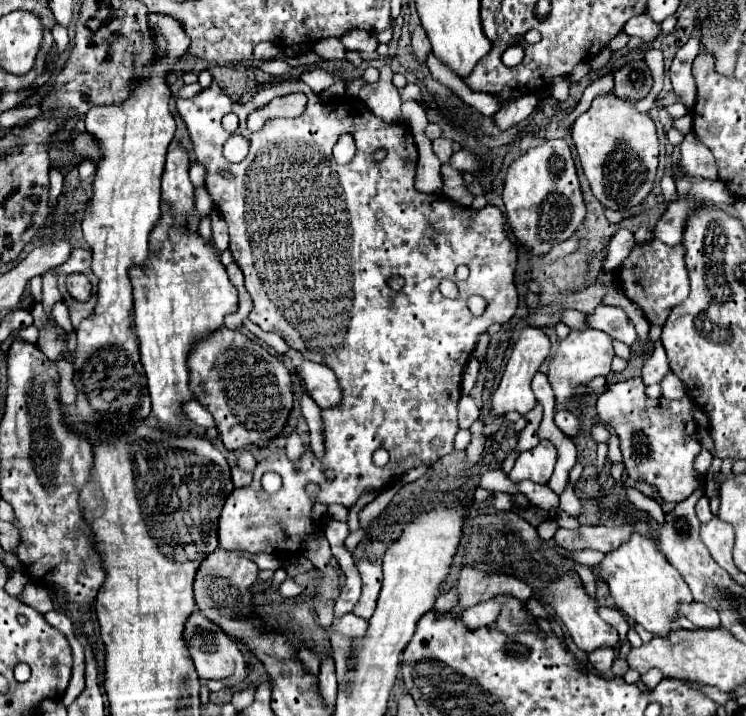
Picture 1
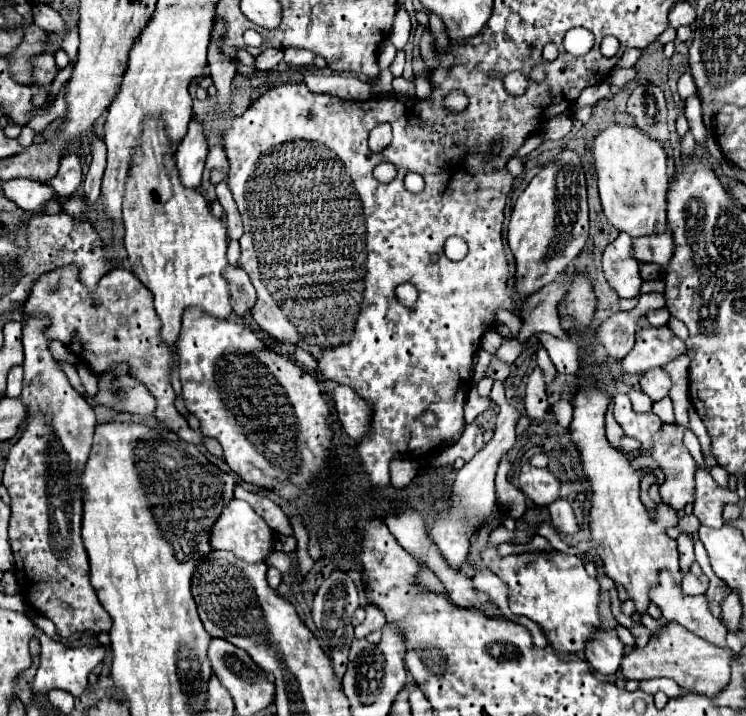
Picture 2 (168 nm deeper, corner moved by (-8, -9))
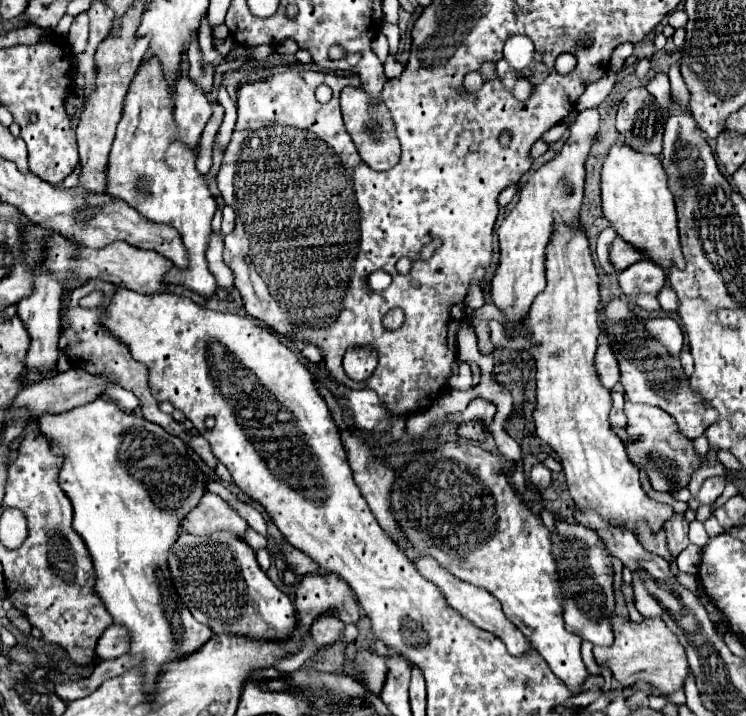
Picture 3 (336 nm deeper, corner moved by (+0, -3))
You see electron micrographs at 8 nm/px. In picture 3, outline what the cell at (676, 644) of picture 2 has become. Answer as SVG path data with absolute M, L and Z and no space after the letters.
M612 616L612 630L614 644L610 648L594 648L594 658L604 660L622 686L628 686L636 680L648 680L664 694L672 694L684 688L684 682L690 674L686 648L678 642L678 636L664 624L662 618L644 618L636 624L632 620Z

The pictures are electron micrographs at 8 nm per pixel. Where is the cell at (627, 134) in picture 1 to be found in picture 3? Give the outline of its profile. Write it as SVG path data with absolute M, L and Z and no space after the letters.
M612 144L602 164L602 212L618 236L632 246L646 250L650 260L664 268L684 268L678 242L674 196L668 190L666 180L668 178L658 156L638 152L628 144Z

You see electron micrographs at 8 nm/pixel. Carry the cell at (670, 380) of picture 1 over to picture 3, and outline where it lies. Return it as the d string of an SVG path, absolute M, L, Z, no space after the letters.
M712 476L712 478L706 478L704 480L704 484L702 484L702 488L700 488L700 492L696 494L696 496L692 496L690 498L690 508L692 510L696 510L698 506L702 506L702 504L714 504L716 502L716 498L722 494L722 490L724 490L724 486L726 486L726 480L722 478L722 476Z

